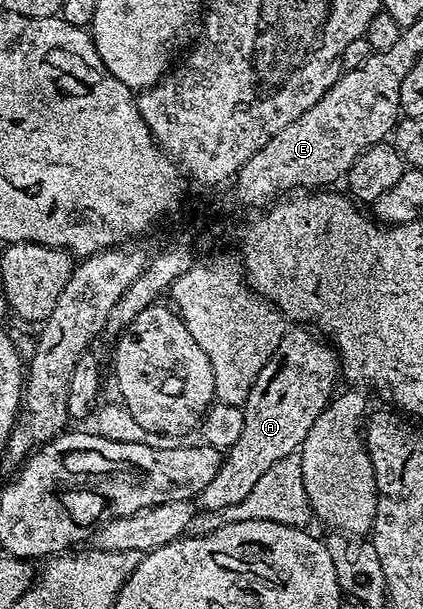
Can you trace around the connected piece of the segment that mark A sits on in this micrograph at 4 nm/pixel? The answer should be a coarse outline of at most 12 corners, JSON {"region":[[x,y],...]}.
{"region":[[287,328],[241,406],[240,439],[198,494],[248,499],[301,450],[340,381],[337,352]]}

